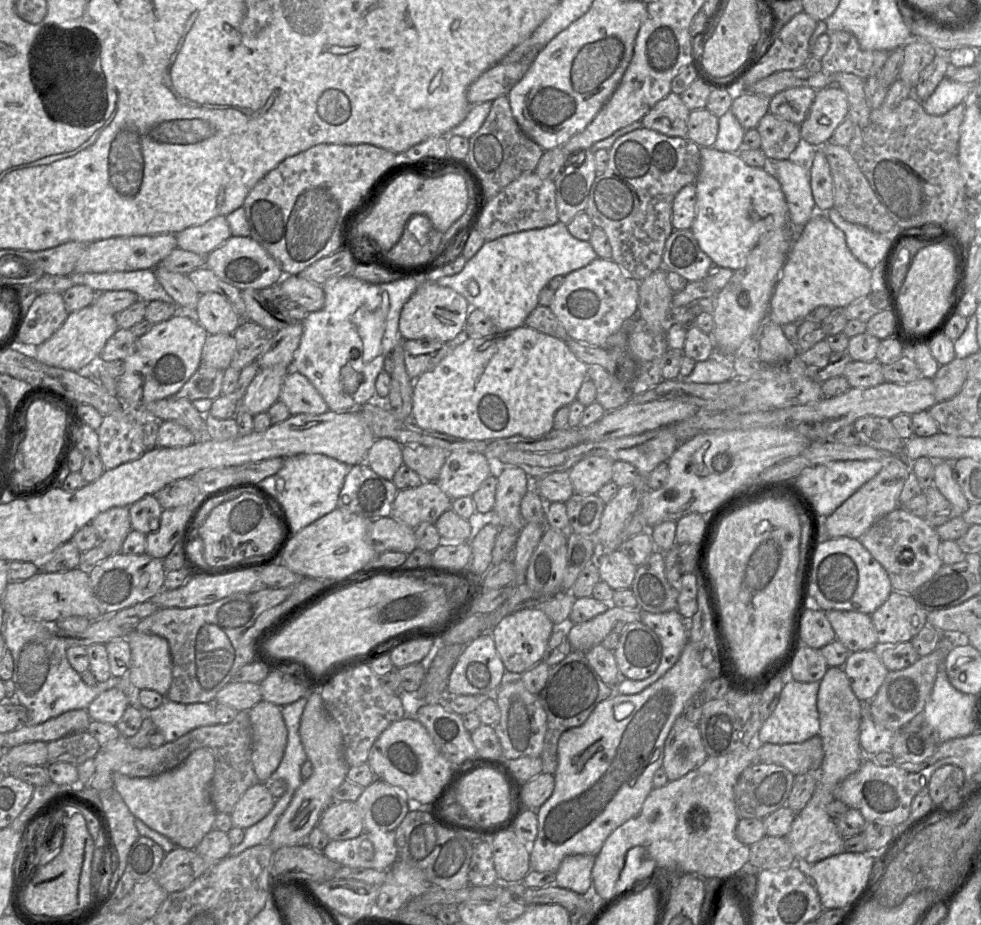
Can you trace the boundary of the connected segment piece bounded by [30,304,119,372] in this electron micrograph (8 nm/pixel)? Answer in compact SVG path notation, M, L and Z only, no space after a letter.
M92 304L70 313L62 326L48 340L31 348L30 352L38 361L49 366L86 372L98 364L101 351L118 329L115 315L102 313Z

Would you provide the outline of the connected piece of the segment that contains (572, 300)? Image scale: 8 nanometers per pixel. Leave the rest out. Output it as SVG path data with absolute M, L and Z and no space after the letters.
M597 257L588 265L564 276L562 284L555 290L549 307L563 325L569 337L593 346L604 346L611 334L637 315L638 290L639 281L627 275L612 258L603 259Z

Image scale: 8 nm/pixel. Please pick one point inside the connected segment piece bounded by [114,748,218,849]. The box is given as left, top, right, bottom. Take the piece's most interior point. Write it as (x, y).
(177, 803)

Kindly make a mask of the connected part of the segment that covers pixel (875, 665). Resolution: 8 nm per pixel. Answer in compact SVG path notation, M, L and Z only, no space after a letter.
M878 649L851 652L843 670L860 701L871 701L889 672L879 657Z

